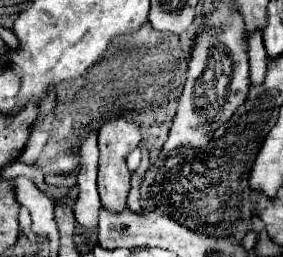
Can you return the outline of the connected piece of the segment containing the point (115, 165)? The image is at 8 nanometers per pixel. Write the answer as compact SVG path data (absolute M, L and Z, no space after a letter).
M117 116L111 120L103 120L99 124L99 178L97 178L97 186L99 186L99 196L101 196L101 204L111 210L111 212L121 212L127 208L125 200L131 188L131 172L127 170L127 154L131 150L135 150L141 142L141 130L135 122L127 120L125 116Z

